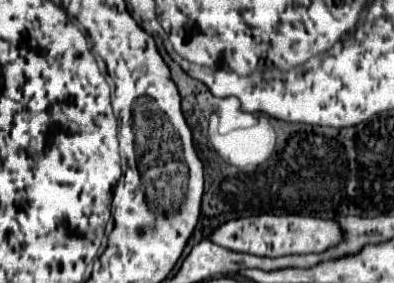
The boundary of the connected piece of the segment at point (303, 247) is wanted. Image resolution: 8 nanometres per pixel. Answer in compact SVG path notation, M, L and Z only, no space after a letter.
M254 215L222 223L208 235L208 239L216 245L224 245L230 251L242 251L262 257L280 257L292 253L322 253L324 249L336 245L342 239L342 231L332 219L304 215Z

